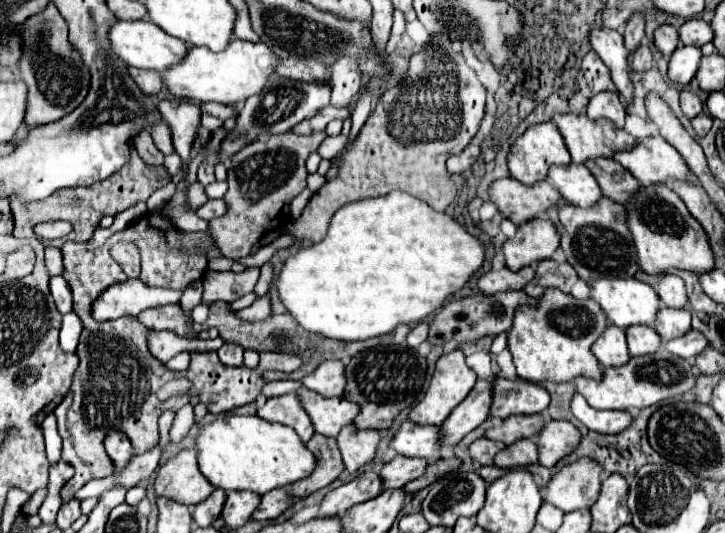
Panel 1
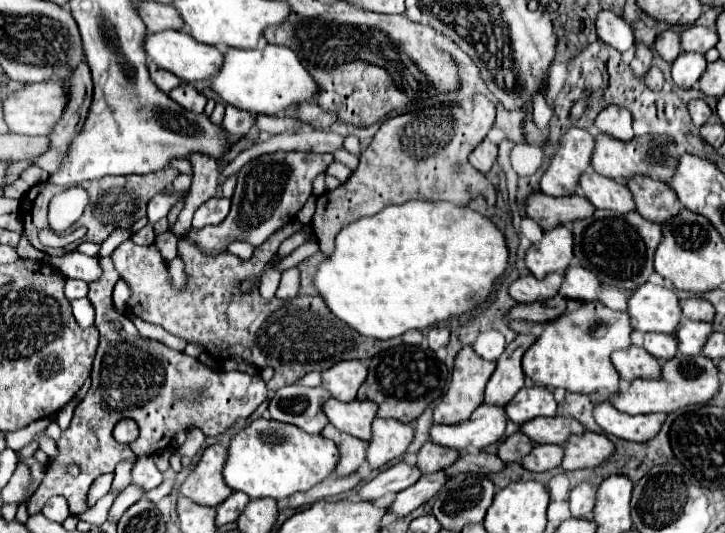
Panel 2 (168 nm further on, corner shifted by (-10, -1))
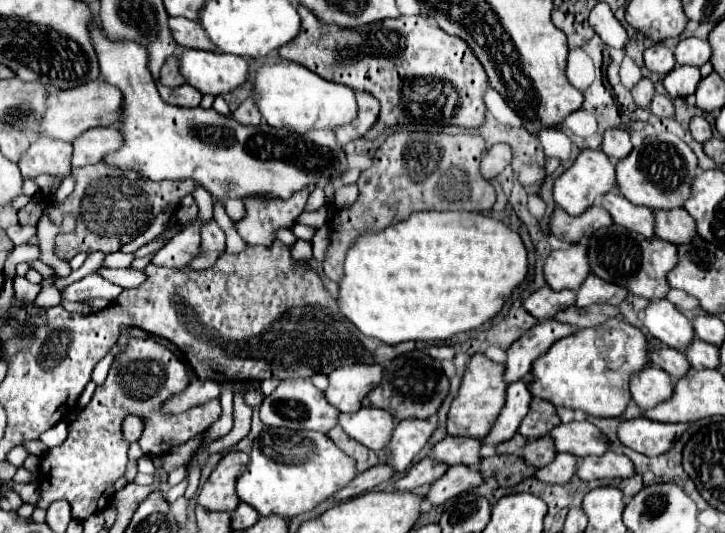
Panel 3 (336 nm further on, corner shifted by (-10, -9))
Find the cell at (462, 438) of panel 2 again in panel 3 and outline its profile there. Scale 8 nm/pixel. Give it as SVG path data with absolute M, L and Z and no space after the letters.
M527 375L527 379L521 379L521 383L511 383L509 385L507 403L501 409L491 433L487 437L483 437L485 443L503 443L517 433L519 423L527 415L529 403L533 399L533 395L529 391L529 385L531 385L531 375Z

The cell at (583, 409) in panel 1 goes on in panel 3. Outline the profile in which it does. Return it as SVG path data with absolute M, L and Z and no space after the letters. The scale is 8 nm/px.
M647 417L625 421L619 425L617 435L621 443L647 457L657 457L667 453L675 439L687 431L689 423L661 423Z

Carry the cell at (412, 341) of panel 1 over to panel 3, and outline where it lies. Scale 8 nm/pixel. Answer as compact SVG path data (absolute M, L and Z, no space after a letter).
M431 345L429 347L429 355L433 359L453 359L455 357L455 349L449 347L449 345Z

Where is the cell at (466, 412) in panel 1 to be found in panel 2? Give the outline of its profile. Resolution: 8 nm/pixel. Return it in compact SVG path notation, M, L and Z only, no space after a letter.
M517 335L513 343L505 347L501 357L497 359L497 369L491 375L487 389L485 389L485 405L497 405L505 407L515 393L523 387L523 371L521 371L521 357L531 347L535 337Z

